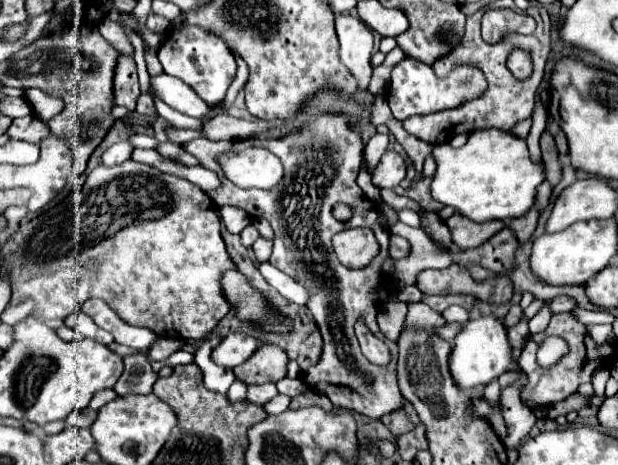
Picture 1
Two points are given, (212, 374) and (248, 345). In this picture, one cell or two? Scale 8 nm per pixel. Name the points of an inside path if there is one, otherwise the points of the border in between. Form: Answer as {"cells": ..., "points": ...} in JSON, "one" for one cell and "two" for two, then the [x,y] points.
{"cells":"two","points":[[222,337],[221,343],[217,344],[212,349],[211,360],[215,364],[218,364],[219,366],[224,366],[225,368],[233,369]]}

